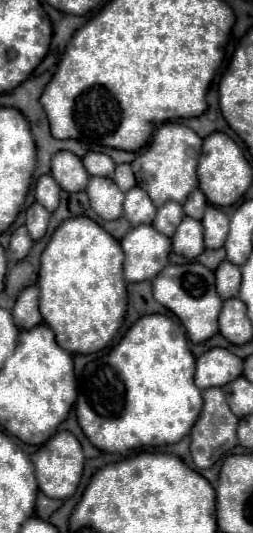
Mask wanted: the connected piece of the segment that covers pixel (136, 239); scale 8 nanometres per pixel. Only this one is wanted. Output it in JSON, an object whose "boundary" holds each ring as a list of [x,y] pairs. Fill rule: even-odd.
{"boundary":[[[138,225],[120,239],[120,245],[126,255],[124,277],[130,283],[138,283],[154,279],[162,271],[168,263],[172,241],[152,225]]]}

